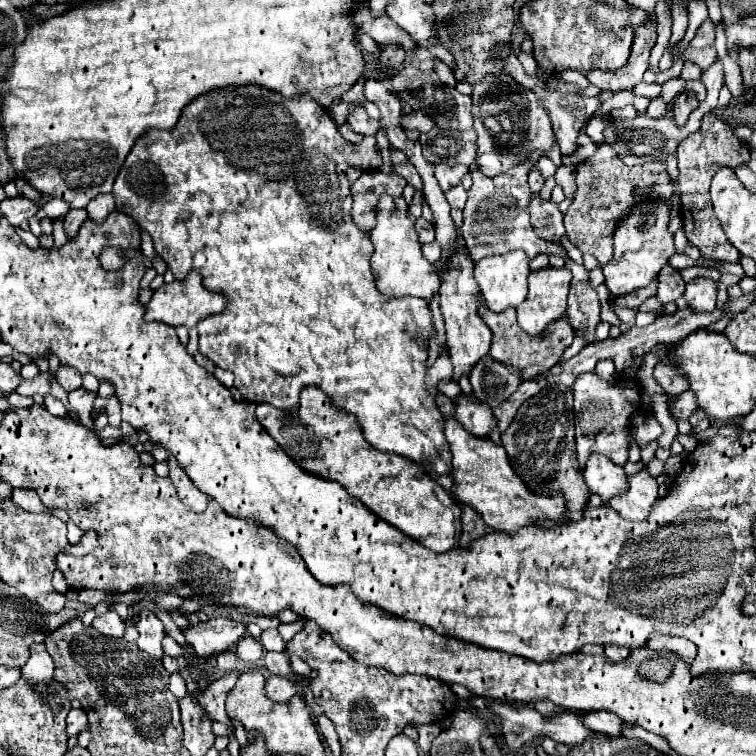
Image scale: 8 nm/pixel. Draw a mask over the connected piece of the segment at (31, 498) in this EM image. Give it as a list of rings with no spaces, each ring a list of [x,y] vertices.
[[[14,488],[14,490],[12,490],[12,500],[14,500],[20,508],[24,508],[24,510],[28,510],[28,512],[48,512],[48,510],[42,506],[38,494],[36,494],[36,492],[30,492],[30,490],[26,490],[26,488]]]

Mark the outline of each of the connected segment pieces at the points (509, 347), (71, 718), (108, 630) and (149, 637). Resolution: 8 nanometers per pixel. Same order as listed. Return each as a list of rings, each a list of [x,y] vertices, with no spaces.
[[[482,300],[478,302],[478,312],[482,316],[482,320],[490,326],[494,338],[492,338],[492,348],[490,348],[490,356],[502,364],[506,364],[512,372],[516,372],[522,380],[530,380],[536,374],[542,374],[546,370],[550,370],[554,364],[558,364],[562,352],[572,344],[574,340],[574,330],[572,326],[562,318],[556,320],[548,326],[548,336],[546,338],[530,338],[526,332],[522,332],[522,328],[516,324],[516,310],[508,308],[506,312],[490,312],[490,308],[486,308],[486,304],[482,304]]]
[[[80,708],[80,710],[70,710],[70,714],[68,714],[68,718],[66,718],[66,732],[68,732],[68,736],[78,736],[80,732],[84,732],[86,730],[86,724],[88,724],[88,720],[86,720],[86,712]]]
[[[106,612],[104,616],[94,618],[92,626],[94,626],[100,634],[112,636],[112,638],[122,638],[122,634],[124,634],[124,630],[126,630],[122,618],[120,618],[116,612]]]
[[[144,610],[140,614],[140,622],[136,624],[136,630],[140,632],[140,638],[136,640],[136,646],[142,652],[146,652],[146,654],[150,654],[154,658],[162,658],[164,656],[162,640],[166,636],[166,632],[164,632],[164,626],[162,626],[160,618],[154,612]]]

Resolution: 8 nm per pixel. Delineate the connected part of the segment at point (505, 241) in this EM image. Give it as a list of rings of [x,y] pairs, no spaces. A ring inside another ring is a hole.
[[[532,152],[528,156],[526,164],[514,166],[512,172],[500,174],[494,178],[488,178],[478,170],[478,166],[472,168],[472,188],[468,190],[468,202],[464,206],[464,224],[460,228],[460,234],[464,238],[464,244],[470,252],[470,258],[474,262],[486,258],[486,256],[496,256],[496,254],[506,254],[512,250],[524,250],[528,258],[534,258],[538,254],[548,254],[548,256],[562,256],[566,258],[566,250],[554,242],[546,242],[540,236],[536,236],[534,228],[530,228],[530,188],[526,182],[528,168],[542,156],[542,152]]]

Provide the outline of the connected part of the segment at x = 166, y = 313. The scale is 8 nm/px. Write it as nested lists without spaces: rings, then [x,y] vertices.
[[[188,272],[186,278],[182,280],[174,280],[170,284],[162,284],[152,300],[146,306],[146,314],[144,320],[146,322],[164,322],[170,326],[178,326],[184,324],[186,328],[196,328],[198,320],[204,320],[206,316],[212,316],[214,312],[222,312],[222,308],[226,308],[226,296],[222,296],[220,292],[210,292],[204,284],[202,284],[202,276],[198,276],[198,272]]]

